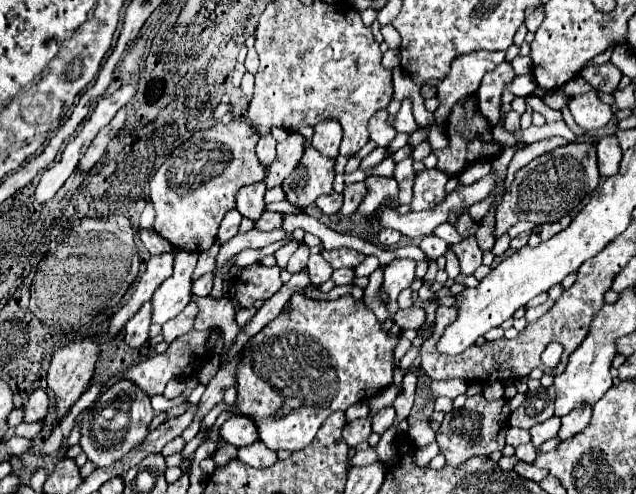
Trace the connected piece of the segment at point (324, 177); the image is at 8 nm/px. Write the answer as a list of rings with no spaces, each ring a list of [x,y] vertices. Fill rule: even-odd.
[[[305,147],[305,153],[295,171],[283,181],[285,199],[299,209],[311,205],[319,195],[333,193],[333,171],[335,159],[319,155],[315,147]]]

